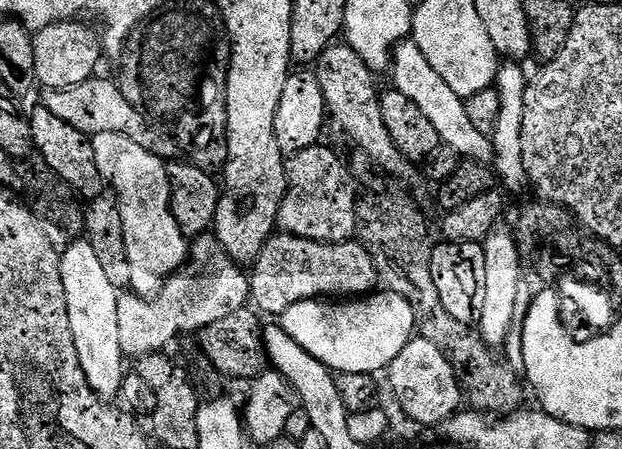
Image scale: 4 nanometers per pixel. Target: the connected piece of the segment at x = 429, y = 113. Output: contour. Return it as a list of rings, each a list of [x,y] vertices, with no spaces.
[[[404,40],[395,47],[389,74],[390,77],[395,77],[394,89],[409,96],[409,100],[413,100],[413,104],[417,104],[421,112],[425,112],[425,117],[433,123],[433,128],[437,128],[437,136],[442,145],[455,149],[463,160],[484,164],[492,161],[490,137],[473,128],[466,101],[459,98],[457,92],[453,92],[449,84],[445,84],[445,80],[441,80],[440,74],[434,70],[433,64],[429,64],[429,60],[425,60],[425,52],[417,48],[414,40]]]

